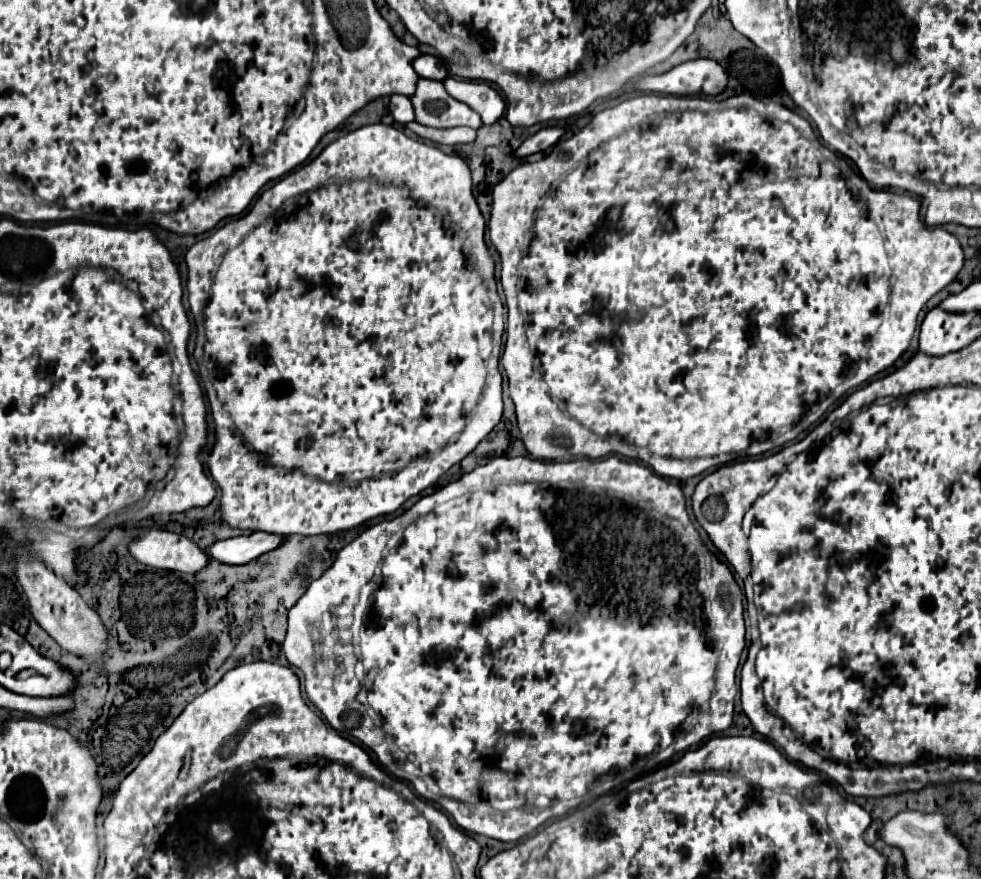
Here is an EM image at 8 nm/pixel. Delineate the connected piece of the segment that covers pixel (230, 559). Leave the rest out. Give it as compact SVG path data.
M254 532L250 536L228 538L228 540L212 544L210 556L224 564L246 564L266 552L276 550L282 542L286 542L286 536L282 534Z

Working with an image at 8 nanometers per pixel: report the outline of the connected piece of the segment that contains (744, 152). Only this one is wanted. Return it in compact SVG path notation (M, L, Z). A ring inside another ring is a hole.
M686 40L664 62L652 62L648 64L648 68L646 62L636 62L634 66L630 66L630 70L646 72L630 78L620 90L610 94L609 99L617 102L614 107L598 112L592 122L572 138L560 140L552 148L550 156L544 156L538 162L520 164L494 186L488 228L490 242L500 254L500 282L508 306L502 368L508 376L510 396L516 406L522 442L526 450L538 460L566 460L582 456L602 458L606 454L622 454L626 458L642 460L664 478L688 480L702 474L704 470L718 468L744 456L758 456L776 446L792 442L810 426L820 422L830 406L836 404L846 392L862 386L882 370L890 368L906 352L922 306L936 292L948 286L962 269L964 254L958 238L942 227L926 226L918 216L918 198L900 196L886 190L874 190L870 186L864 186L862 178L850 178L850 170L846 170L846 160L838 158L822 145L810 122L777 101L756 97L750 93L734 95L720 102L697 96L674 96L674 102L670 102L670 106L678 106L678 110L666 110L662 114L650 116L648 120L644 120L648 122L648 126L644 124L644 128L640 124L622 130L622 126L638 122L638 114L642 114L642 110L650 110L654 102L662 102L660 94L629 94L626 88L633 87L644 76L665 73L683 63L674 60L674 56L684 44ZM774 270L790 270L790 274L774 274Z

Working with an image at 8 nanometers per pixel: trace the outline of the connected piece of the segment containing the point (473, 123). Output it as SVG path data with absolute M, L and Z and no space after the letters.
M420 78L418 94L410 98L416 110L416 120L430 128L456 128L468 126L478 130L482 118L468 106L452 98L442 82L430 82Z

